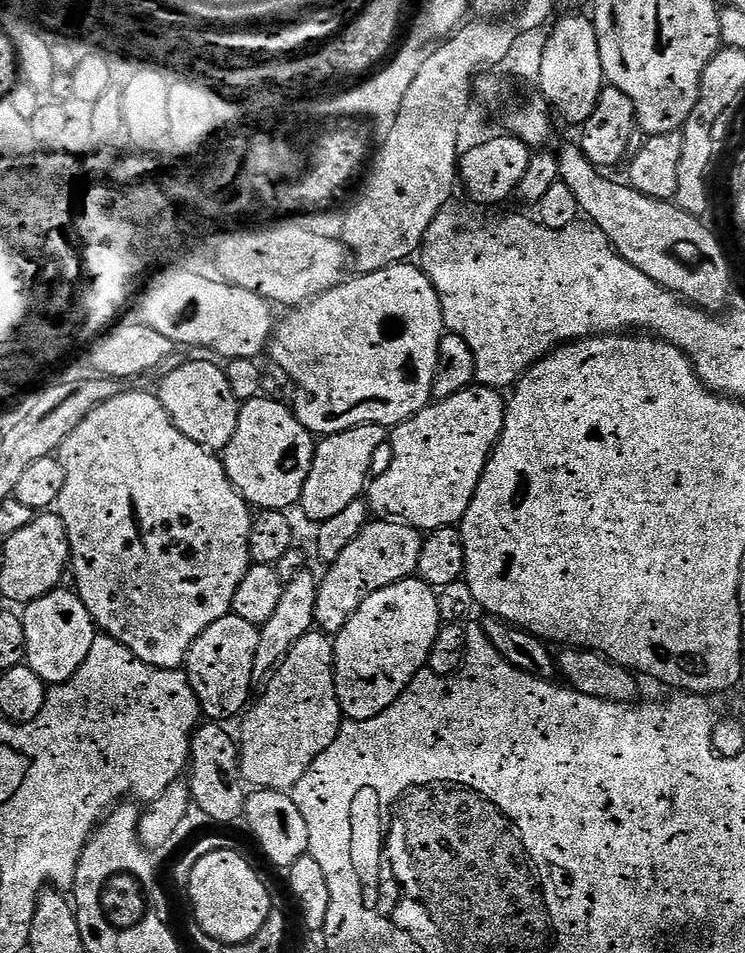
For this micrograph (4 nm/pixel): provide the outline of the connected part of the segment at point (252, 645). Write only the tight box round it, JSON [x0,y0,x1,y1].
[186,614,259,722]

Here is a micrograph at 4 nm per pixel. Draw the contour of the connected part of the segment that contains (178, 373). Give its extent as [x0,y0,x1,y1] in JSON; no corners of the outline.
[158,359,241,454]

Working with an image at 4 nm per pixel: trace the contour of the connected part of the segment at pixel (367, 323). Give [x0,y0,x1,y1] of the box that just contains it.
[266,262,446,438]

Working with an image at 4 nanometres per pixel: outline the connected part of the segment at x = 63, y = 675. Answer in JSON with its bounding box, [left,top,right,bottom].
[20,587,98,686]

